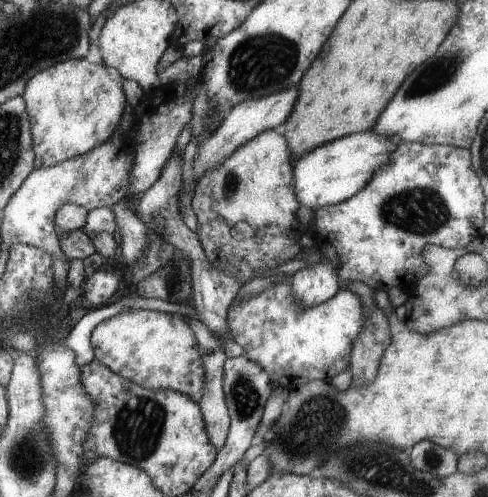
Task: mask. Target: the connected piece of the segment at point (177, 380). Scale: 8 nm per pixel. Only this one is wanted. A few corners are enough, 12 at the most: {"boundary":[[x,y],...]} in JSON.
{"boundary":[[129,310],[93,328],[95,358],[197,403],[196,336],[180,315]]}

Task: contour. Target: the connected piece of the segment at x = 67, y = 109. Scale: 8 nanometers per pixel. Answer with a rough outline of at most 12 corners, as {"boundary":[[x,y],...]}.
{"boundary":[[62,61],[20,95],[36,168],[107,141],[125,114],[103,64]]}

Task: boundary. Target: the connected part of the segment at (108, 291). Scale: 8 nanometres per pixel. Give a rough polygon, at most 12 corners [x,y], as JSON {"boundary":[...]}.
{"boundary":[[106,267],[86,278],[84,298],[107,305],[120,288],[116,272]]}

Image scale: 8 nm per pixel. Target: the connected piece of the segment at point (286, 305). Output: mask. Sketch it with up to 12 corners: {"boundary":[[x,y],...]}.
{"boundary":[[285,281],[228,307],[273,388],[330,381],[364,330],[360,295],[302,307]]}

